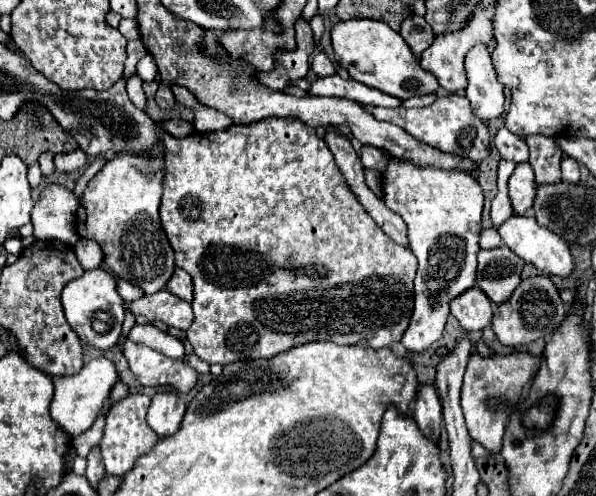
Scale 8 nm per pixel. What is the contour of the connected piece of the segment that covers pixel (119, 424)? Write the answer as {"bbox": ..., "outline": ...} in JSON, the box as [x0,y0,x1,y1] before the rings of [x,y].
{"bbox":[100,393,158,477],"outline":[[[132,393],[126,399],[112,403],[110,411],[106,413],[106,427],[104,427],[104,437],[100,443],[106,473],[122,477],[126,471],[130,471],[134,467],[136,459],[140,455],[148,453],[152,449],[152,445],[158,441],[158,435],[146,423],[148,407],[150,407],[150,397],[144,393]]]}

